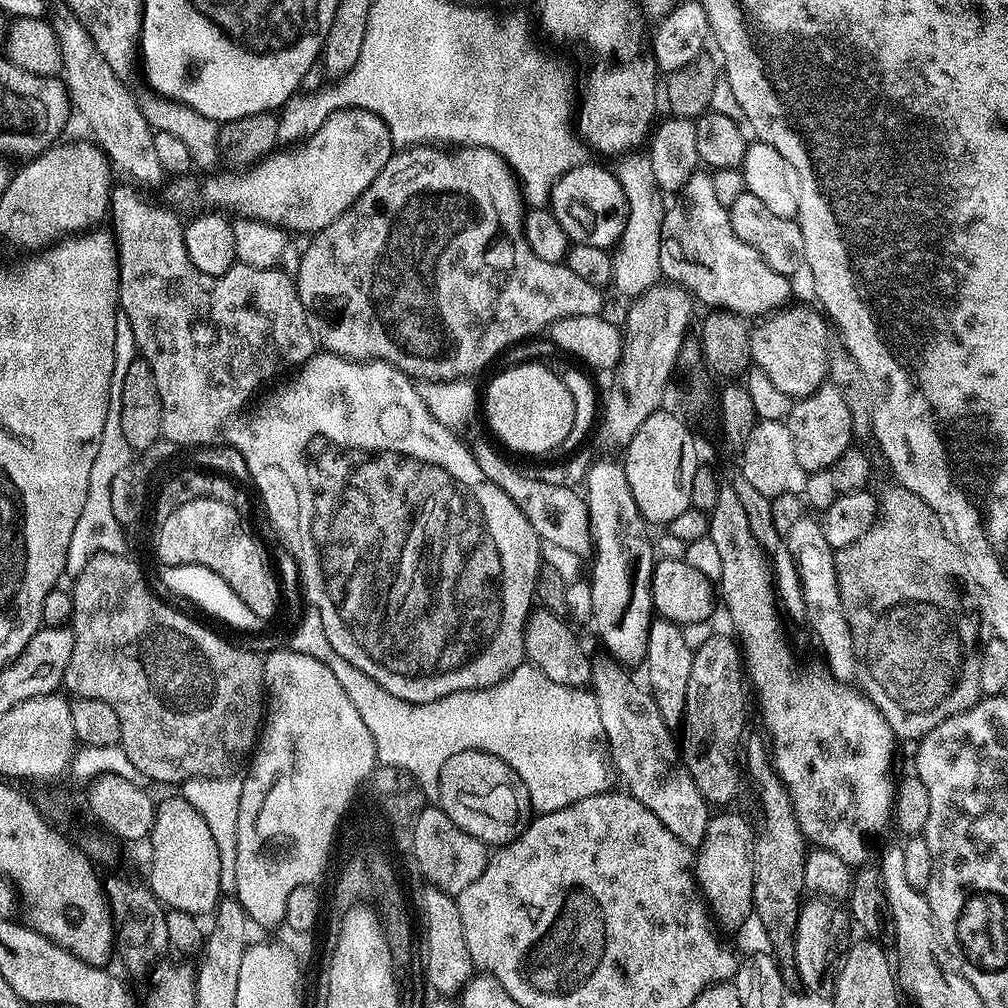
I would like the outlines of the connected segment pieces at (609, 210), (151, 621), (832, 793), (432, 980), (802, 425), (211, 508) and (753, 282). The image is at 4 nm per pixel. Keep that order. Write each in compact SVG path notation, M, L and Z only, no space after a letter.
M583 162L558 177L551 190L550 211L572 244L611 249L626 226L628 199L615 171L590 163Z
M94 554L86 562L86 566L80 572L75 573L76 585L71 585L74 610L70 627L74 634L74 654L70 654L70 666L66 666L63 687L69 688L76 698L94 698L98 702L106 702L106 706L114 709L118 714L120 723L121 748L126 750L126 758L140 772L146 781L157 780L160 784L183 785L186 780L202 778L203 776L230 776L237 771L240 763L243 765L249 759L250 753L258 743L258 737L262 731L262 721L266 716L266 689L264 686L264 662L255 652L247 652L238 646L234 646L231 639L219 636L211 632L204 624L175 612L168 604L163 604L154 593L148 589L144 581L144 572L131 560L131 555L125 554Z
M731 486L721 487L718 494L718 502L714 502L714 510L708 517L708 535L718 546L718 554L722 557L722 574L718 581L718 596L722 601L722 608L728 611L730 619L736 623L736 630L739 643L742 647L742 664L746 669L747 679L756 687L756 700L760 703L760 716L764 719L764 728L768 731L767 739L770 741L770 755L772 757L772 766L776 769L780 781L788 787L788 793L792 799L792 813L796 815L796 821L800 827L801 834L805 841L811 842L819 848L830 850L842 858L849 866L864 866L869 863L868 860L868 839L883 826L889 823L892 815L892 799L896 797L896 785L893 777L888 777L888 771L892 768L892 743L894 737L886 718L882 718L880 711L869 702L868 697L864 695L859 687L853 686L848 682L837 682L827 671L821 672L799 672L796 664L792 661L792 652L788 649L788 640L784 637L784 628L780 625L781 613L778 611L778 601L776 591L773 588L773 573L770 567L770 560L765 555L764 550L760 548L758 542L750 532L750 525L746 520L745 508L742 507L741 499L735 494Z
M425 887L420 896L420 916L424 919L424 972L433 993L452 998L463 993L474 975L474 965L462 930L462 914L457 897L440 888Z
M825 382L808 396L801 396L792 405L786 419L790 438L794 438L794 458L801 473L823 472L838 462L842 450L853 447L852 415L846 406L843 391Z
M195 500L178 506L169 516L159 521L160 533L156 536L156 556L161 565L193 564L214 570L262 622L268 622L282 608L282 584L272 573L268 552L264 544L240 521L237 509L226 502Z
M697 170L689 176L688 181L680 187L679 192L675 193L671 197L672 205L669 203L664 210L664 217L662 218L662 224L660 226L660 274L665 281L675 282L684 288L685 291L691 293L697 301L700 300L712 310L723 310L725 312L734 312L738 316L745 318L762 318L767 314L773 313L777 309L785 307L793 298L792 296L792 283L793 281L787 276L778 274L774 270L770 270L770 266L766 266L766 262L762 262L762 254L758 254L758 250L754 250L754 246L746 246L746 242L742 242L734 234L734 230L730 226L730 218L728 217L728 210L722 206L722 202L718 202L718 198L714 195L714 184L712 182L711 175L707 171Z

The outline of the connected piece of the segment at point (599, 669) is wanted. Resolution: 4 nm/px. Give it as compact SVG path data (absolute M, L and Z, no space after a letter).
M611 655L592 660L590 691L596 696L602 714L602 730L611 767L629 796L634 797L678 842L699 849L710 819L710 805L698 790L690 770L684 765L677 737L662 718L651 691L639 688L628 677L629 669Z

